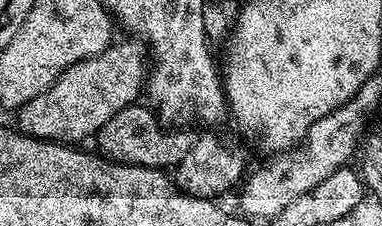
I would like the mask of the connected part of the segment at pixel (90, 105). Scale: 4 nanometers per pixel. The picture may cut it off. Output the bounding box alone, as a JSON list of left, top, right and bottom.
[17,39,148,143]

